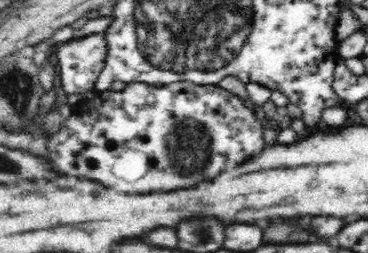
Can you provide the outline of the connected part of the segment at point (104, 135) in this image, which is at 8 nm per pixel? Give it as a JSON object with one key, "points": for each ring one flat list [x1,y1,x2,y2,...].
{"points":[[187,80,169,84,129,82,120,91,96,92,92,99,83,100,74,109,64,127,48,140,49,155,55,168,61,168,61,172,69,172,71,176,93,176,93,180,113,184,113,188,121,188,121,192,149,192,149,188,181,188,181,184,197,184,197,180,221,172,225,164,237,164,245,152,255,152,263,144,261,122,255,118,255,111,243,104,243,99,219,86,199,86]]}

